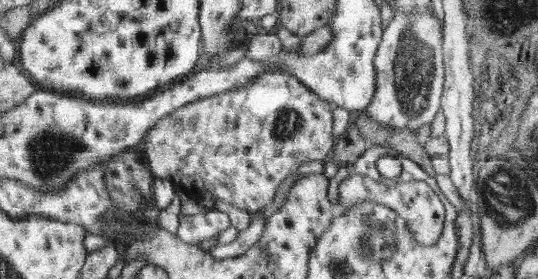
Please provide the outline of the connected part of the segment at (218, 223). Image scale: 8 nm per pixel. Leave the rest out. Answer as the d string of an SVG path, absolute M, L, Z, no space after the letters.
M212 209L206 213L180 215L178 237L190 245L198 245L204 240L216 238L218 234L228 230L231 225L230 215Z

